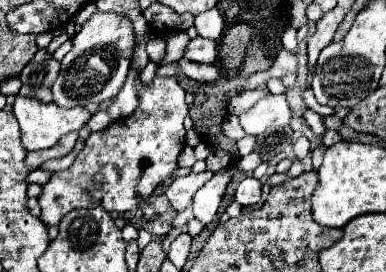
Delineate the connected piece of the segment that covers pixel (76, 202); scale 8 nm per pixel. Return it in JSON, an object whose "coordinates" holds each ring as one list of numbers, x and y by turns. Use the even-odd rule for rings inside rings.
{"coordinates":[[156,77,148,89,138,83,140,105,134,115,112,123,108,129,90,133,84,149,76,155,72,167,52,173,50,181,42,187,40,207,42,223,58,225,60,219,72,209,100,205,106,211,126,213,138,205,158,185,172,181,178,169,178,155,184,149,184,117,188,115,186,91,180,87,178,77]]}

